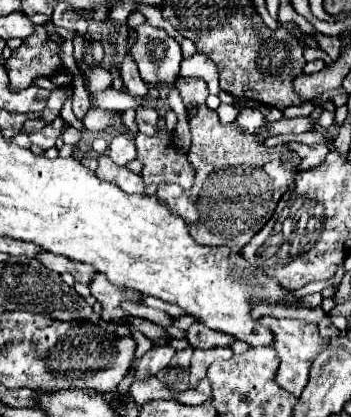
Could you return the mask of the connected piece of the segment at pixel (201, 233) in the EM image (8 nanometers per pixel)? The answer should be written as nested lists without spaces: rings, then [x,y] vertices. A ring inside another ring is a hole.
[[[180,77],[176,87],[186,104],[195,99],[199,102],[196,113],[189,121],[192,147],[188,151],[188,161],[196,173],[196,179],[188,195],[162,195],[160,201],[166,203],[170,211],[184,217],[196,243],[228,247],[232,253],[238,253],[268,223],[280,197],[292,189],[300,157],[288,149],[285,143],[266,147],[256,143],[254,137],[244,135],[234,123],[226,127],[220,125],[218,113],[208,109],[204,103],[208,97],[208,85],[204,79]],[[222,153],[228,157],[228,163],[210,161],[218,159]]]

